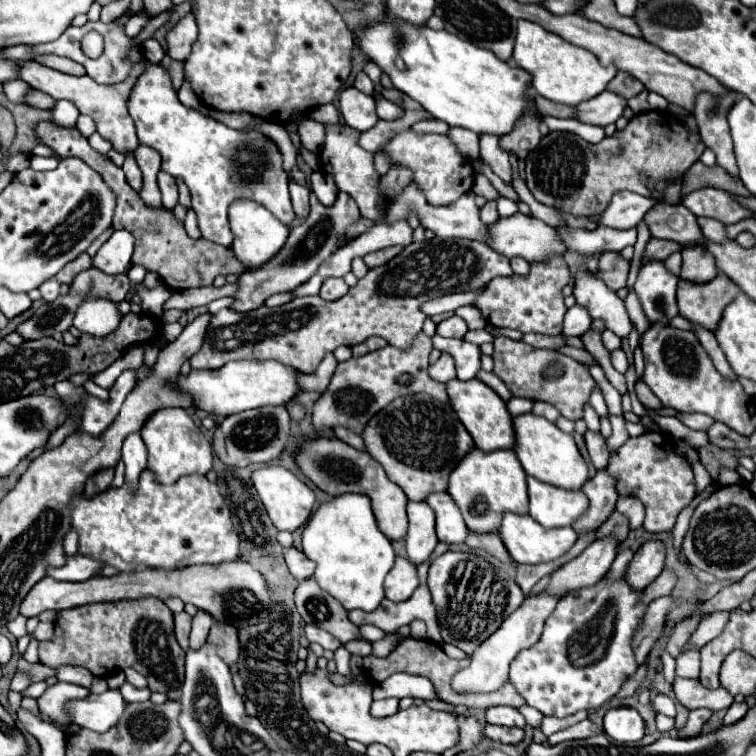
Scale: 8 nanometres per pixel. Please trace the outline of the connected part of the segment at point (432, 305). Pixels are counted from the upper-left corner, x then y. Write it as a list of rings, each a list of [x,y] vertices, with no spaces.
[[[483,289],[477,291],[465,291],[465,293],[451,293],[451,295],[443,295],[437,299],[431,299],[427,303],[423,303],[423,313],[425,315],[435,315],[435,313],[453,313],[457,307],[461,305],[471,305],[473,299],[481,293]]]

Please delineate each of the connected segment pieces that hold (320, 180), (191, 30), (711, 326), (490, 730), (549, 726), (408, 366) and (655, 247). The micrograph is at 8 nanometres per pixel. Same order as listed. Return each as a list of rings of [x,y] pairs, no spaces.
[[[313,171],[309,185],[311,185],[311,191],[317,195],[319,203],[323,203],[325,207],[335,203],[337,187],[335,187],[335,181],[331,179],[331,175],[327,175],[325,171]]]
[[[189,13],[177,21],[177,25],[165,35],[167,39],[167,55],[175,61],[185,61],[191,53],[191,45],[197,39],[197,23],[195,15]]]
[[[723,273],[703,285],[695,285],[681,279],[677,289],[679,313],[691,323],[707,331],[715,331],[723,309],[727,307],[727,303],[731,303],[731,299],[735,299],[737,293],[739,287],[731,283],[731,279],[725,279]]]
[[[485,725],[485,737],[497,743],[505,745],[517,745],[523,741],[525,733],[521,729],[509,729],[509,727],[499,727],[499,725]]]
[[[577,711],[575,715],[569,715],[569,717],[563,717],[563,719],[559,719],[559,717],[543,717],[541,731],[549,737],[549,735],[561,731],[561,729],[567,729],[567,727],[583,721],[583,719],[587,719],[587,711]]]
[[[421,331],[413,339],[409,349],[397,349],[397,347],[387,345],[379,351],[339,363],[329,387],[325,389],[325,393],[319,397],[319,401],[313,407],[315,427],[321,429],[321,427],[343,425],[353,433],[361,433],[367,421],[373,415],[377,415],[383,407],[387,407],[387,403],[391,403],[397,397],[409,395],[409,393],[427,393],[439,401],[447,401],[445,385],[433,381],[427,375],[431,351],[433,351],[431,337],[427,337]]]
[[[649,239],[645,251],[643,251],[643,263],[647,261],[663,261],[667,259],[671,253],[675,251],[681,251],[681,245],[679,243],[673,243],[673,241],[665,241],[665,239]]]

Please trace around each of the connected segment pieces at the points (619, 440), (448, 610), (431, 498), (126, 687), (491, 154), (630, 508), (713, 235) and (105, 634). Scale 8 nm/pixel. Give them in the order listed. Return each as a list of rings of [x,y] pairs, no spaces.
[[[611,415],[609,421],[613,425],[613,435],[607,439],[607,449],[613,455],[629,439],[629,435],[627,435],[627,429],[625,429],[625,419],[619,419],[619,417]]]
[[[447,551],[429,565],[427,585],[437,607],[443,643],[463,649],[467,655],[493,635],[503,619],[511,615],[525,599],[513,575],[475,555],[473,551]]]
[[[449,493],[427,495],[427,505],[435,511],[435,531],[439,541],[449,545],[459,545],[467,537],[467,525],[463,523],[461,511],[451,501]]]
[[[127,681],[119,687],[119,693],[123,693],[123,699],[125,699],[127,703],[133,703],[133,701],[147,701],[147,699],[151,697],[151,691],[149,691],[147,687],[137,689],[137,687],[133,687],[133,685],[127,683]]]
[[[481,135],[481,159],[489,163],[493,173],[499,175],[505,185],[511,185],[513,181],[511,163],[509,163],[509,155],[499,147],[499,137]]]
[[[623,497],[617,501],[617,507],[615,507],[621,515],[627,517],[629,521],[629,529],[639,529],[641,523],[643,523],[643,505],[639,499],[635,497]]]
[[[697,217],[697,223],[699,223],[699,229],[703,233],[705,239],[719,239],[719,241],[725,241],[725,231],[723,231],[723,225],[717,223],[715,219],[707,219],[707,217]]]
[[[159,599],[93,603],[57,611],[53,637],[39,643],[39,661],[49,667],[85,667],[95,677],[107,677],[113,669],[133,667],[149,679],[151,691],[161,691],[167,697],[181,697],[185,651],[179,647],[173,633],[173,613]]]

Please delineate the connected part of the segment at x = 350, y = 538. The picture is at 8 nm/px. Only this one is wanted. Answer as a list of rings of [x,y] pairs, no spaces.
[[[345,493],[319,505],[303,529],[303,553],[317,563],[315,581],[347,611],[375,611],[385,599],[383,581],[395,563],[391,541],[379,531],[371,501],[365,495]]]

